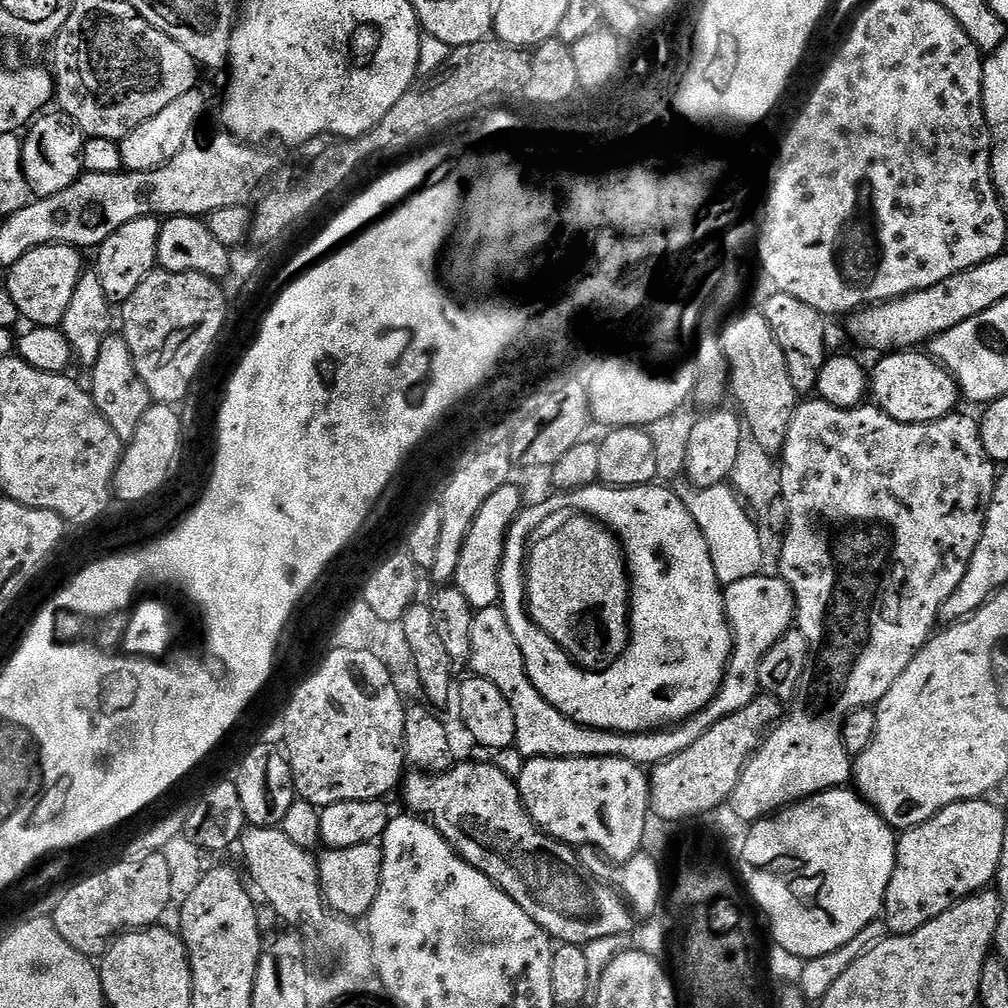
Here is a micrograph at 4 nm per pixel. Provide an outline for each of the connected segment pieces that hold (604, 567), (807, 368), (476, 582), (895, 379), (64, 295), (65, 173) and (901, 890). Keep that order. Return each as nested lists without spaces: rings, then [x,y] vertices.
[[[582,514],[571,518],[573,520],[566,521],[557,532],[531,545],[522,572],[524,599],[529,618],[567,654],[573,664],[585,670],[603,670],[628,649],[630,577],[616,538],[591,518]]]
[[[773,291],[771,295],[762,305],[762,311],[766,322],[770,322],[774,338],[778,338],[778,346],[782,346],[790,382],[794,384],[794,390],[798,394],[815,393],[818,374],[822,374],[824,361],[830,355],[828,332],[824,329],[825,317],[814,310],[814,306],[806,306],[806,302],[800,302],[798,298],[790,298],[790,294]]]
[[[511,483],[503,484],[486,503],[478,516],[474,518],[462,548],[458,554],[458,568],[454,586],[466,598],[474,610],[493,607],[500,599],[500,563],[504,557],[504,543],[508,540],[508,531],[517,523],[522,503],[517,487]]]
[[[897,350],[879,357],[873,368],[870,368],[870,396],[875,407],[882,409],[890,418],[900,424],[925,424],[934,422],[943,416],[951,416],[957,407],[958,389],[956,380],[945,370],[939,362],[932,359],[931,355],[924,356],[920,350]]]
[[[44,244],[25,254],[7,273],[6,287],[14,306],[18,306],[21,317],[32,326],[55,328],[63,325],[66,306],[80,281],[86,265],[81,249],[68,244]]]
[[[53,110],[49,116],[44,115],[37,115],[31,121],[32,133],[28,140],[26,136],[20,149],[28,191],[36,198],[66,190],[66,186],[70,186],[84,172],[82,150],[86,137],[80,127],[59,110]]]
[[[991,799],[959,800],[943,808],[934,818],[916,828],[907,829],[899,837],[896,845],[896,865],[886,890],[882,920],[888,923],[887,931],[893,936],[905,936],[938,918],[967,896],[985,891],[995,881],[996,870],[1002,856],[1004,832],[1004,812],[991,804]]]

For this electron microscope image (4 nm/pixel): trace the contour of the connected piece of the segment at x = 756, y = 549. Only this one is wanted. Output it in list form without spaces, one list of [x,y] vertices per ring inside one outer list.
[[[727,483],[688,490],[688,493],[683,493],[682,499],[694,522],[698,522],[702,538],[706,538],[710,562],[714,562],[714,574],[719,584],[727,586],[742,582],[742,578],[750,578],[761,571],[764,544],[760,541],[760,532],[751,520],[753,517],[742,505],[741,499]]]

